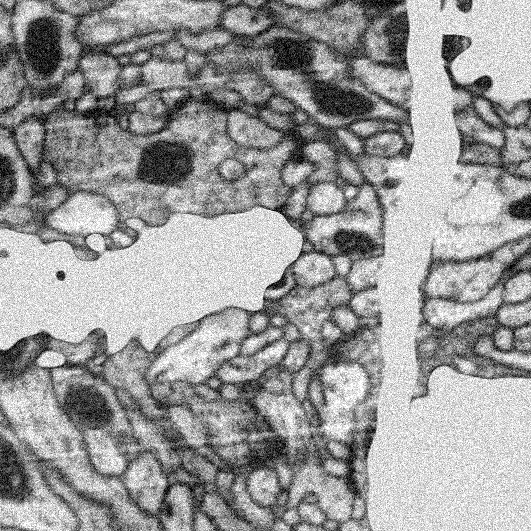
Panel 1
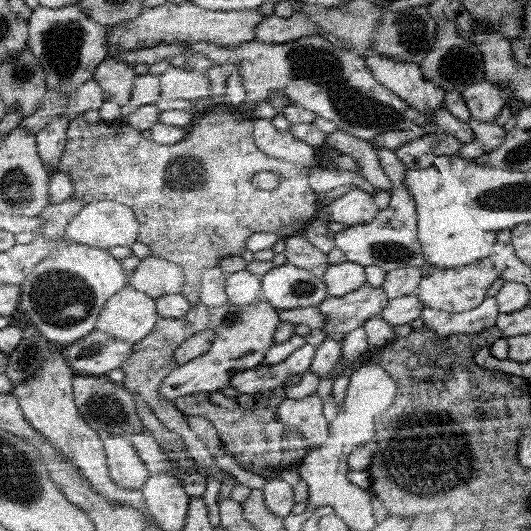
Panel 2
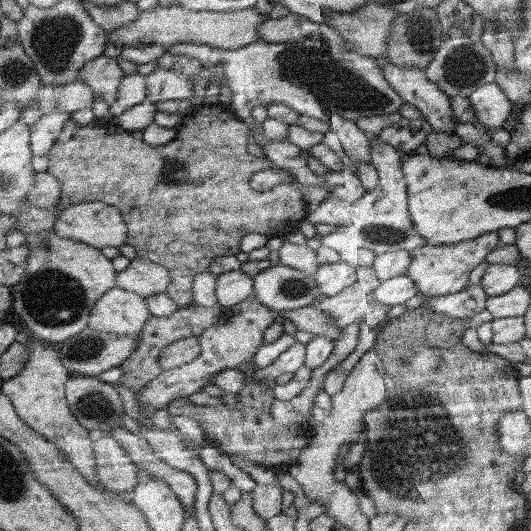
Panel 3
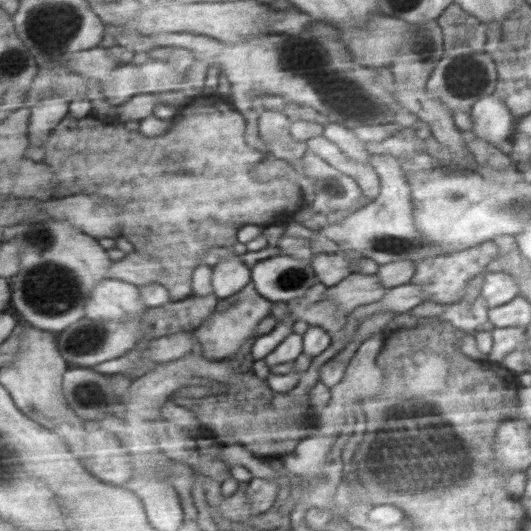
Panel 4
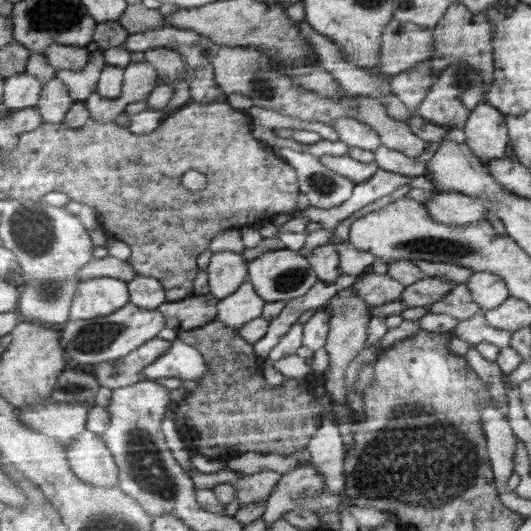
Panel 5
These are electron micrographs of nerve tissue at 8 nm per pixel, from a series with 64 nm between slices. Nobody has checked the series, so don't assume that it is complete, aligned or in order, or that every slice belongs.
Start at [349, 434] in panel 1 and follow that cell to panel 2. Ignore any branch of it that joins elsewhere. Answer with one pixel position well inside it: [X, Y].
[371, 390]

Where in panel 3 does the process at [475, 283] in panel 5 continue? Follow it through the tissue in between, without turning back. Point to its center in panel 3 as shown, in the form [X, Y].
[501, 279]

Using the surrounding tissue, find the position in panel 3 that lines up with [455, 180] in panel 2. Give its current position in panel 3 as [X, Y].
[462, 180]

